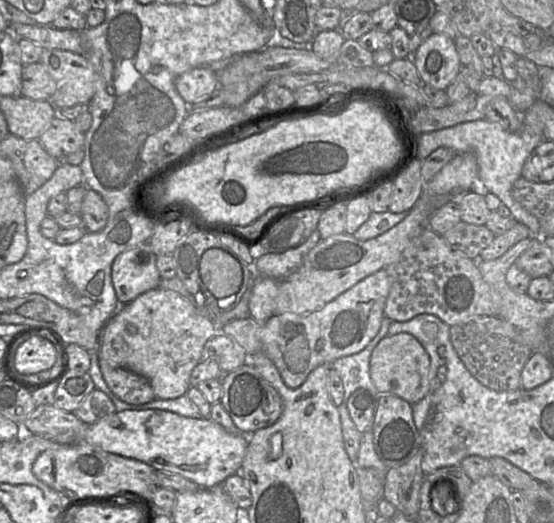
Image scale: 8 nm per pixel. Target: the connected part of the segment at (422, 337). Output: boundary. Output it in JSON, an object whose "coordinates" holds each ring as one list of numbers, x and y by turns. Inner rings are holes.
{"coordinates":[[420,314,409,321,393,321,389,326,387,335,410,333,423,345,430,356,430,379,434,389,441,383,441,380,435,377,437,369,445,365,445,360,439,354,438,348,442,345,453,347,449,330,450,326,437,316]]}

